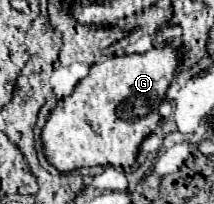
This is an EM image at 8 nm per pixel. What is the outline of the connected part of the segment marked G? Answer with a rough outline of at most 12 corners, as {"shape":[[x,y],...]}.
{"shape":[[180,49],[112,55],[58,101],[62,173],[132,167]]}

